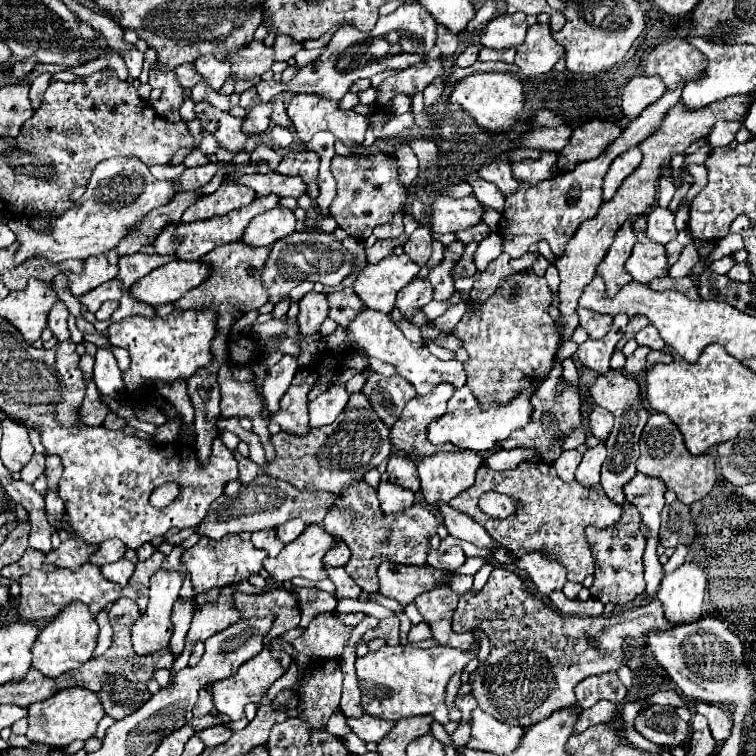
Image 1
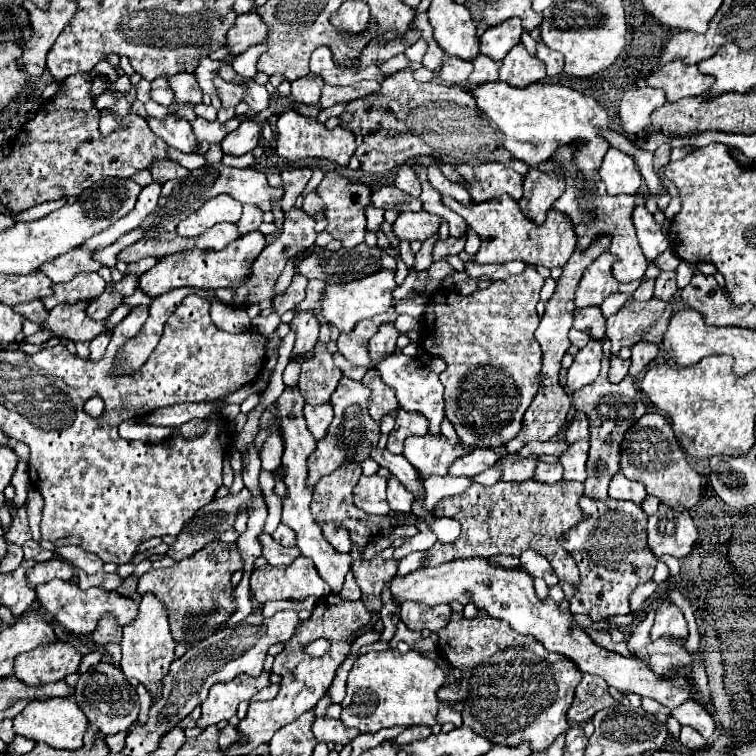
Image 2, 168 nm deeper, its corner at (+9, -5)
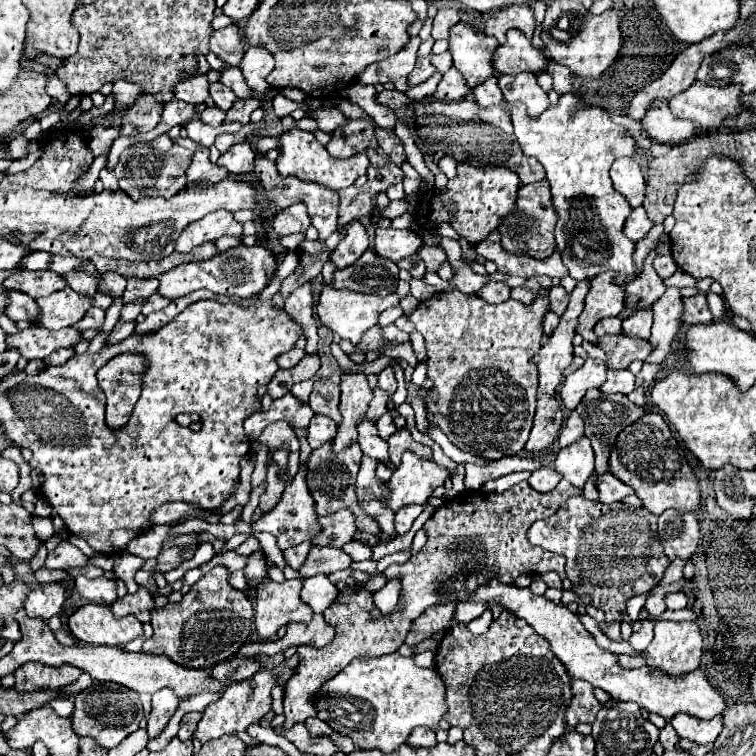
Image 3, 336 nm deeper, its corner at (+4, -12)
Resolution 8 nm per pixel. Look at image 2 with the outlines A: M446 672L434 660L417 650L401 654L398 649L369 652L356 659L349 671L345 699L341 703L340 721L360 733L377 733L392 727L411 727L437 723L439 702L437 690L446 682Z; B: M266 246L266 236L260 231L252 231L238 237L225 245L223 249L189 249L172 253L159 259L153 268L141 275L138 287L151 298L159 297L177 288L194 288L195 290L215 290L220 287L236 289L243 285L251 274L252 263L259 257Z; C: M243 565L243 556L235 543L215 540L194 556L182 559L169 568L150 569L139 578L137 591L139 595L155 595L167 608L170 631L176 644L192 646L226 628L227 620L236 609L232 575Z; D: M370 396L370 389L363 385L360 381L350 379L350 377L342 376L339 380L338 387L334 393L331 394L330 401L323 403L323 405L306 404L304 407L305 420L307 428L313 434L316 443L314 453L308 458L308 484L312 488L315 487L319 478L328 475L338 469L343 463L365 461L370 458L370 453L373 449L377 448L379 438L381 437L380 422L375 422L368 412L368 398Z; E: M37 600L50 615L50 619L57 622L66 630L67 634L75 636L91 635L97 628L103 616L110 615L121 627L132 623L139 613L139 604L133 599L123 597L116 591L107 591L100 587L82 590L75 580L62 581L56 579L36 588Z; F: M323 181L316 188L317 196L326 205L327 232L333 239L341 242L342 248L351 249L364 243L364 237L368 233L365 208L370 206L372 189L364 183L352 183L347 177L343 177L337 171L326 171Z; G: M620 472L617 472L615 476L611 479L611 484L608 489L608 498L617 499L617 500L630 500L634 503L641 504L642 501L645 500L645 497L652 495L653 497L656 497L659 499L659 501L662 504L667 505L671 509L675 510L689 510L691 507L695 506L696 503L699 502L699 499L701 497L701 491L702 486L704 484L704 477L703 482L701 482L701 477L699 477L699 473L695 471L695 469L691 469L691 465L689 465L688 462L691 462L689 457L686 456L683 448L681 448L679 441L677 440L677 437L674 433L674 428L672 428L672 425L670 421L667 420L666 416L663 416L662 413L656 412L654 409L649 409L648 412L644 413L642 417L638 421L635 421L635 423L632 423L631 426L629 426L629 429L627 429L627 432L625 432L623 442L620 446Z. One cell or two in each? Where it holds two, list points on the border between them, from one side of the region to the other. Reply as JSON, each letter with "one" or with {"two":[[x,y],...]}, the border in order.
{"A":"one","B":"one","C":"one","D":{"two":[[328,401],[333,417],[326,433],[318,441]]},"E":"one","F":"one","G":{"two":[[619,472],[631,480],[641,483],[648,495]]}}

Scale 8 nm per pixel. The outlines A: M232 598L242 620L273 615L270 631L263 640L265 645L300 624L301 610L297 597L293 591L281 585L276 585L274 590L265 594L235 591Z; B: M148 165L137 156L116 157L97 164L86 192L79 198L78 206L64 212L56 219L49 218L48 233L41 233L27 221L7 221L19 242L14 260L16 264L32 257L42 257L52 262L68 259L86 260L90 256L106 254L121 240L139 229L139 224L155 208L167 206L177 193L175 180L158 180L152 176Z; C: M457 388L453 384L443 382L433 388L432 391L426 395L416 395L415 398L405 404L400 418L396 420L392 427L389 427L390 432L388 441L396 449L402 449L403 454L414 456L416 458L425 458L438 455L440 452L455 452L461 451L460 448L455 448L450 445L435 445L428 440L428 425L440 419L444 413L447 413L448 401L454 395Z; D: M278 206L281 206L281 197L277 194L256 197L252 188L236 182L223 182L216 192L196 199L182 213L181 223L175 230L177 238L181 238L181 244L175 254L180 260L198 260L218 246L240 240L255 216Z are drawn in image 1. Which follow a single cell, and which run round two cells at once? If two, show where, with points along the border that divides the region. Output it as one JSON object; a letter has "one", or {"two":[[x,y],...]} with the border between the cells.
{"A":"one","B":"one","C":"one","D":{"two":[[256,197],[248,205],[231,209],[226,214],[181,223]]}}

